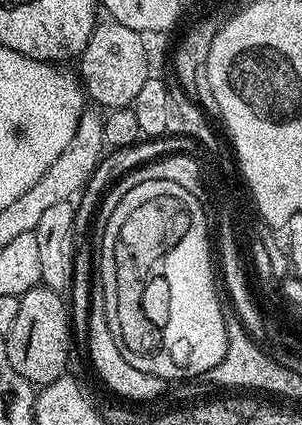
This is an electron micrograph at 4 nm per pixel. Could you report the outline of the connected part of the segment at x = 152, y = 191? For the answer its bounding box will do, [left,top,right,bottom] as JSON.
[113,180,228,380]

